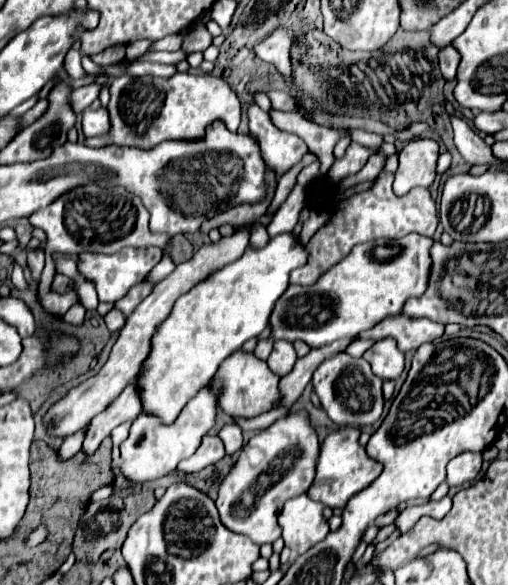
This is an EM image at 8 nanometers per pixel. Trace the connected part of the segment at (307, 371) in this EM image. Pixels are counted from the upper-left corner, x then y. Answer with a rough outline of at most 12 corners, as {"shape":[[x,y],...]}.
{"shape":[[356,337],[310,349],[280,379],[280,405],[294,405],[314,369],[342,353]]}

